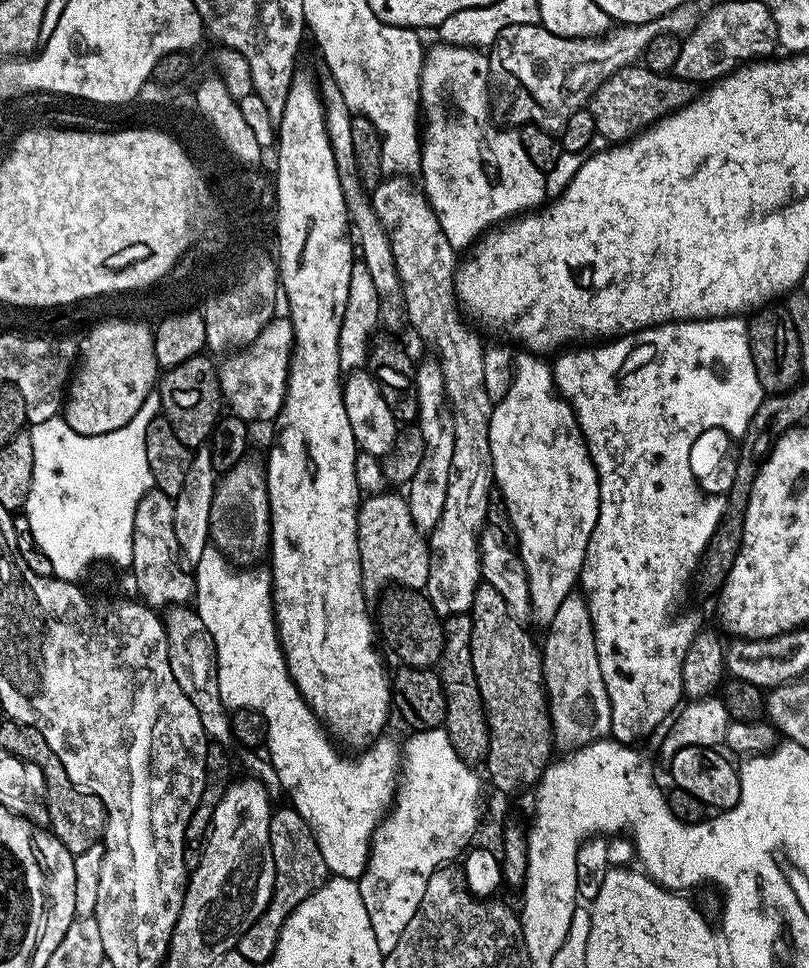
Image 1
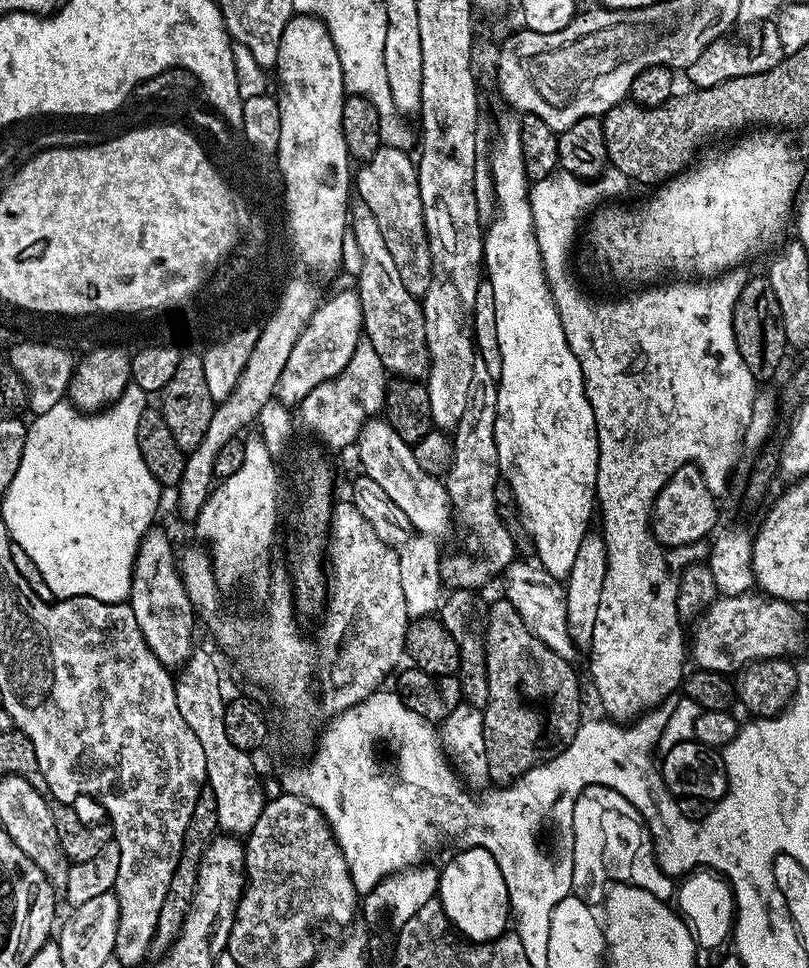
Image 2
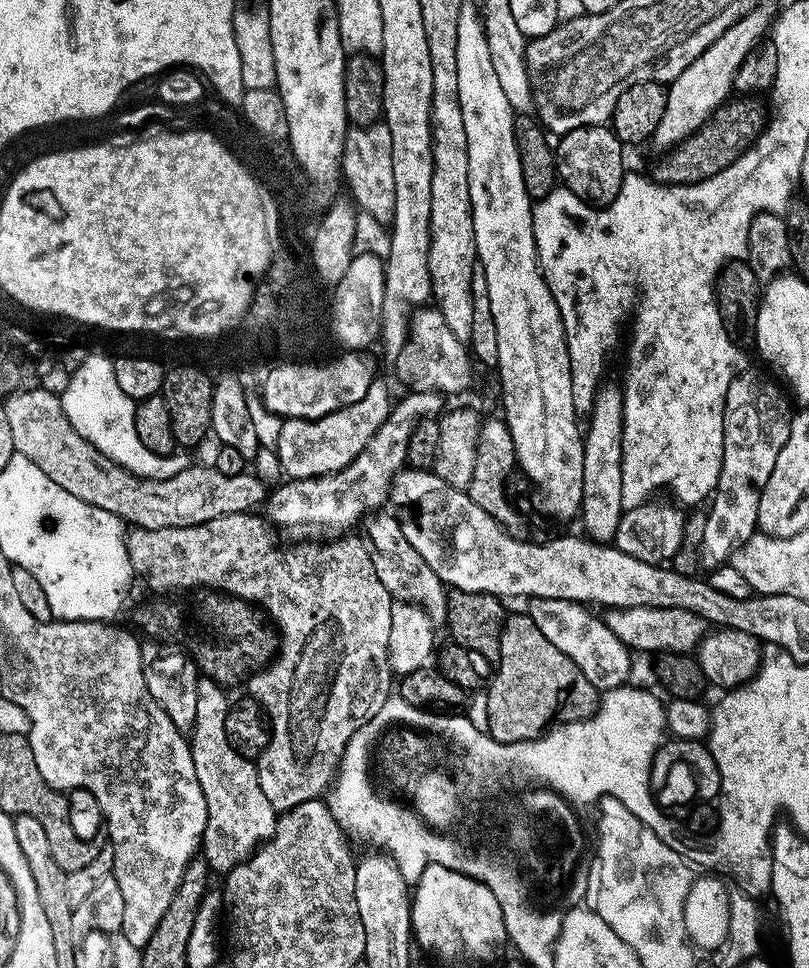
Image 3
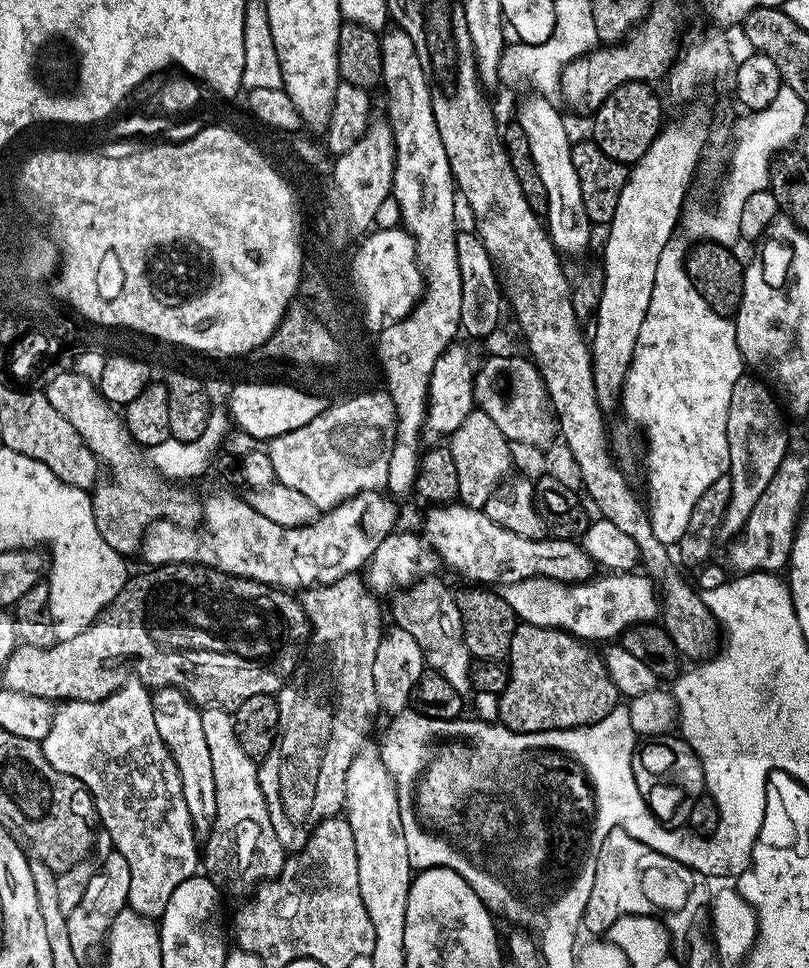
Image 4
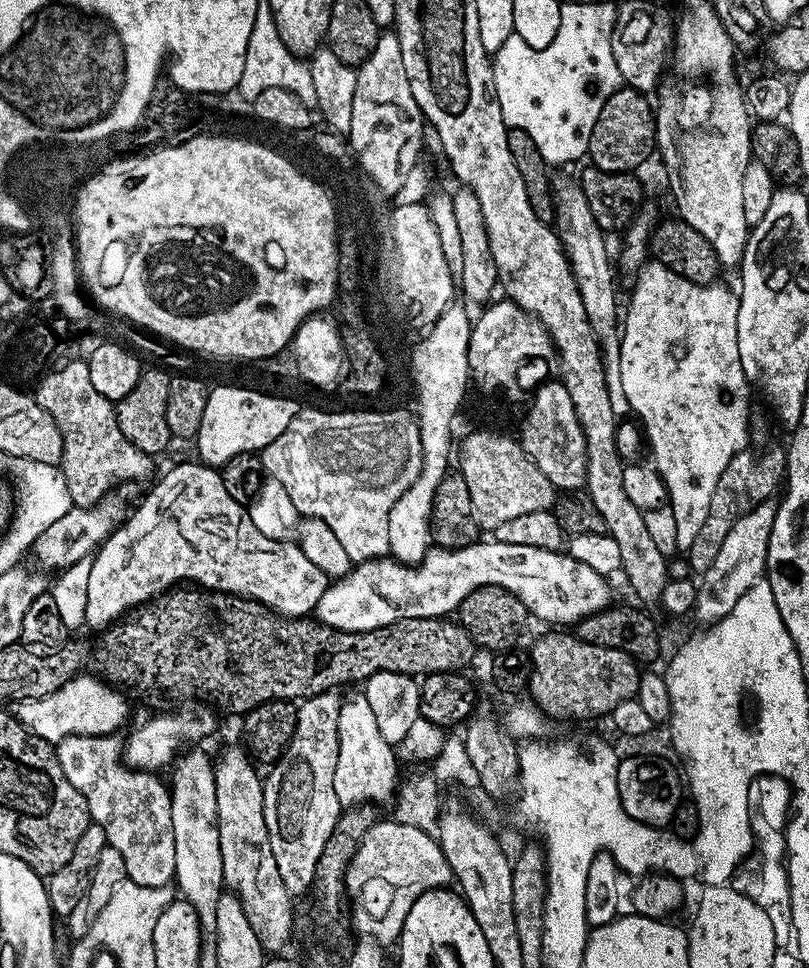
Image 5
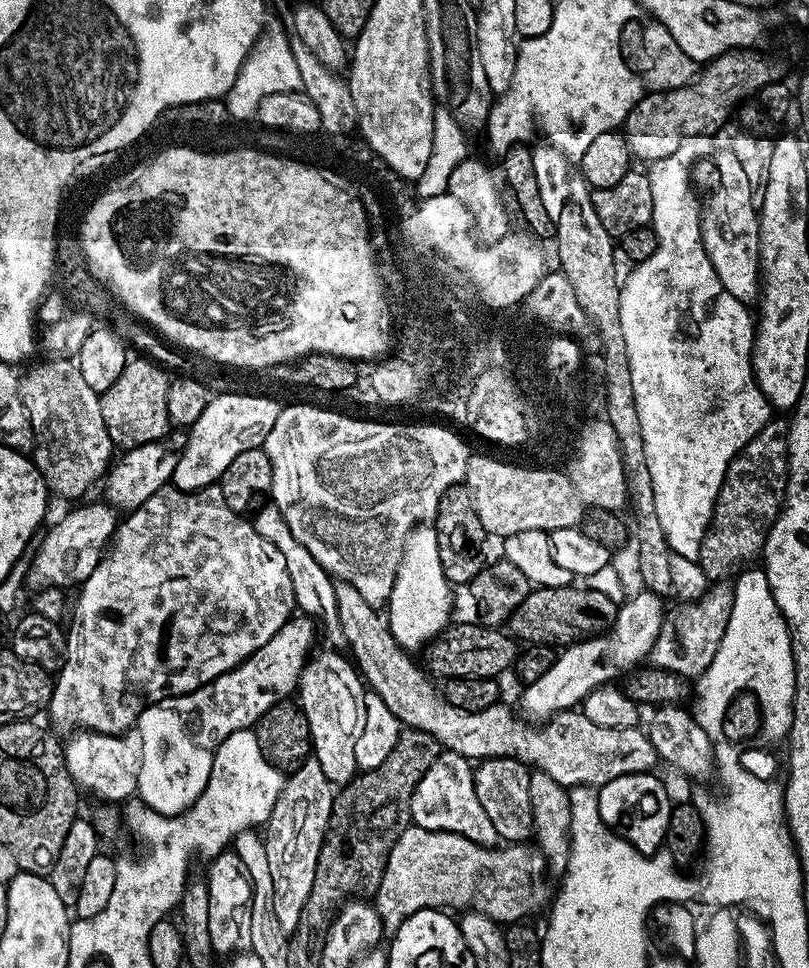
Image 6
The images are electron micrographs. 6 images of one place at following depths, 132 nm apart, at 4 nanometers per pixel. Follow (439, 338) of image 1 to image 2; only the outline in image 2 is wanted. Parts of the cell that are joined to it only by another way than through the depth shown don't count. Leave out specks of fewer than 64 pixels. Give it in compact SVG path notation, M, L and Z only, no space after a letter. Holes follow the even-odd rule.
M382 146L369 160L359 165L354 172L354 192L359 199L370 206L378 227L382 230L383 241L398 266L399 277L406 290L422 298L430 290L432 281L432 255L426 234L426 222L422 214L422 198L418 190L416 164L403 148ZM477 358L474 362L474 382L470 382L470 399L466 401L466 410L462 422L454 429L452 441L452 465L446 473L448 497L452 503L455 519L460 520L472 531L476 544L480 547L480 560L476 556L452 556L440 566L441 578L449 589L483 589L483 584L491 576L499 577L516 556L516 547L498 518L494 486L501 479L498 466L498 446L494 446L494 418L498 406L496 393L497 377L486 370L486 362Z

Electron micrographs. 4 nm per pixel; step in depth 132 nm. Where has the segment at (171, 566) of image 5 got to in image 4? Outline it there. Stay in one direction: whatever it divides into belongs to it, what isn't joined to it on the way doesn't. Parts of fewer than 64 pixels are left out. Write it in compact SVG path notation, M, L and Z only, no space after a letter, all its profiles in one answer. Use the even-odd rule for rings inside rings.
M383 491L362 492L359 496L343 500L336 508L327 509L323 515L303 528L283 528L278 526L278 522L270 522L270 518L262 518L258 510L248 505L247 499L240 497L239 500L228 492L216 492L208 501L203 501L203 523L199 530L183 528L168 519L156 520L149 524L147 532L144 533L142 557L144 556L145 562L148 563L145 565L148 566L199 564L205 568L217 568L218 571L231 576L256 580L259 584L271 584L285 590L307 590L332 584L349 574L359 573L367 565L374 550L378 550L378 546L391 536L397 527L396 508L391 502L393 503Z

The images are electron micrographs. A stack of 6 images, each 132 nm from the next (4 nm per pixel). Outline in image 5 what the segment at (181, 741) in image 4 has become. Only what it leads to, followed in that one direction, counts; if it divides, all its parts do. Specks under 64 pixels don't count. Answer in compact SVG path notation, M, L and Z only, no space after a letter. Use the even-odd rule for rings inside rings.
M188 752L175 761L171 769L170 795L172 821L174 822L175 887L179 895L188 901L200 919L205 933L216 931L218 898L225 887L222 870L222 846L218 834L218 802L216 801L216 774L213 761L204 752Z

